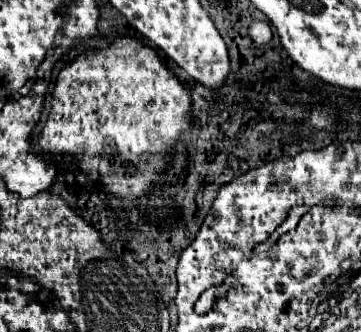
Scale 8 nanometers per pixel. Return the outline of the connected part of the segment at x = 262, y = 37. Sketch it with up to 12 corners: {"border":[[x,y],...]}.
{"border":[[254,21],[249,35],[254,44],[266,44],[272,38],[267,22]]}

